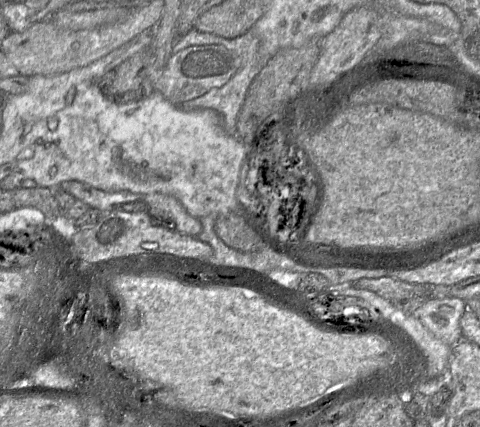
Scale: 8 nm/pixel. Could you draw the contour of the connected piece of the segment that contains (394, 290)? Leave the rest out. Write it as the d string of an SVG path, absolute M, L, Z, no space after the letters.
M382 277L378 279L362 278L353 283L353 288L368 290L376 293L382 298L388 300L396 308L401 309L405 313L413 313L416 309L422 306L426 301L434 297L452 297L452 296L431 296L429 286L438 286L433 284L410 284L397 279L389 277Z

